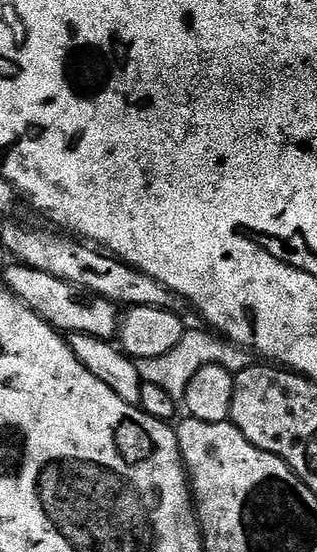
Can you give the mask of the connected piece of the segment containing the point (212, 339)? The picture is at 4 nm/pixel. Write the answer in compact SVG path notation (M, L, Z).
M205 329L186 330L179 345L175 345L175 349L171 349L171 353L163 353L163 357L136 360L138 380L141 383L159 385L159 389L163 389L163 393L167 393L175 401L184 400L187 385L191 385L191 377L195 377L195 373L199 373L199 369L207 369L207 365L219 366L236 373L254 366L254 363L254 356L246 348L228 342Z

